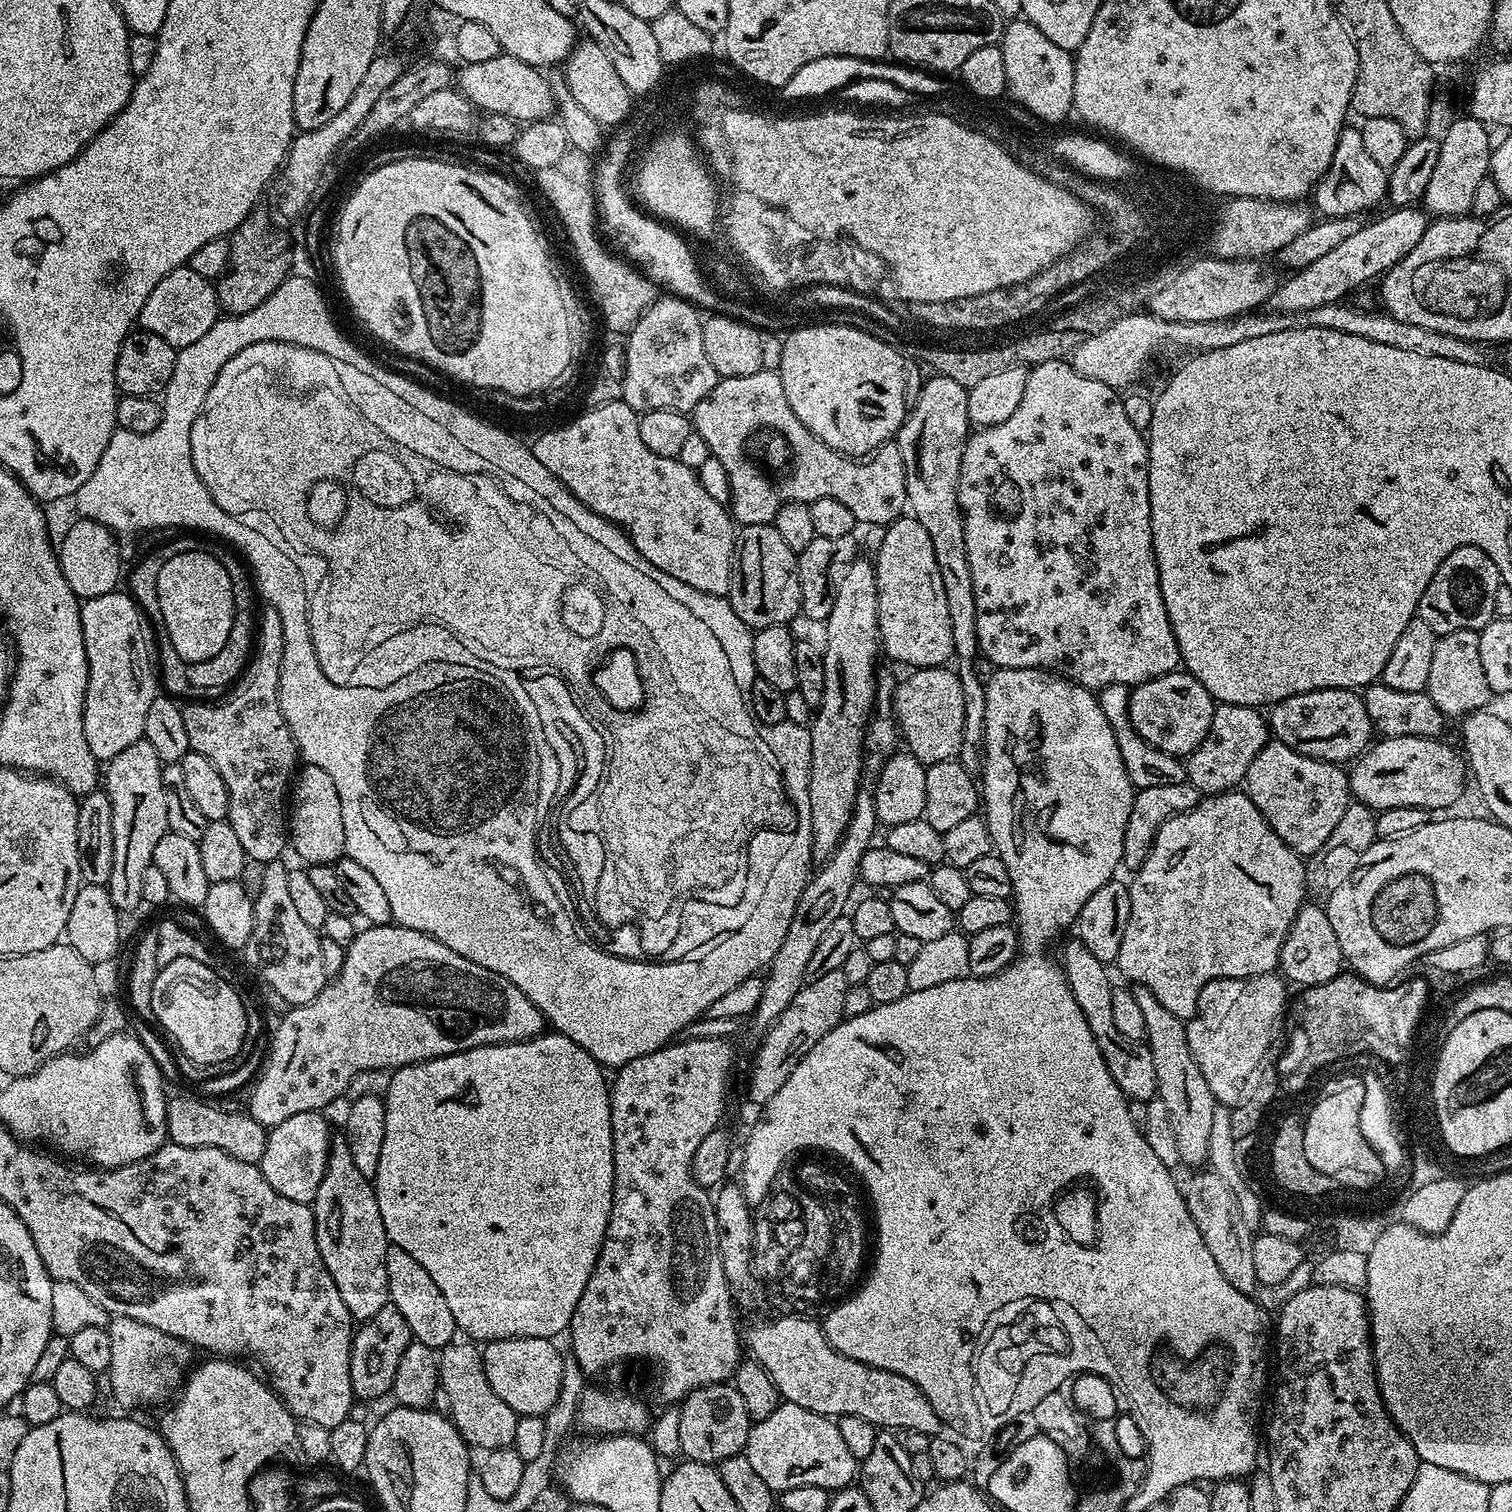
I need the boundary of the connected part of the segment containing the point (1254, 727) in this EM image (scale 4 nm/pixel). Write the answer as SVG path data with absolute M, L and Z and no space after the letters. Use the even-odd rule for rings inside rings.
M1217 703L1206 738L1186 760L1186 780L1202 794L1230 792L1245 783L1250 762L1270 742L1268 721L1250 706Z

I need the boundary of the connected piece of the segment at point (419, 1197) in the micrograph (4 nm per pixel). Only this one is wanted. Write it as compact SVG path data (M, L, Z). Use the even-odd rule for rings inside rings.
M555 1030L545 1031L539 1036L529 1040L513 1040L510 1044L491 1044L490 1046L478 1046L465 1052L455 1052L449 1056L439 1056L433 1060L423 1060L420 1064L407 1064L404 1068L395 1069L390 1078L390 1086L382 1099L386 1106L386 1138L382 1141L382 1158L378 1158L378 1170L374 1187L378 1198L378 1214L382 1214L382 1226L386 1226L389 1245L393 1248L406 1250L419 1264L426 1269L426 1274L434 1278L438 1290L442 1290L442 1298L446 1298L450 1305L450 1314L454 1314L454 1322L465 1337L476 1342L489 1340L512 1340L518 1338L546 1338L552 1340L556 1335L567 1333L568 1324L572 1321L574 1310L578 1306L578 1298L582 1298L582 1290L586 1290L586 1282L590 1282L590 1274L596 1268L596 1259L600 1253L600 1247L604 1244L604 1235L608 1229L608 1219L612 1209L612 1187L614 1186L614 1150L612 1149L612 1123L610 1122L610 1084L604 1081L605 1069L582 1046L570 1042L561 1032Z

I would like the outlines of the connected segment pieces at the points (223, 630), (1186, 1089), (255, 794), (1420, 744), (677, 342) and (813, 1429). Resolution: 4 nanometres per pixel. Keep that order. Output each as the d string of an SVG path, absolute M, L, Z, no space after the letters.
M177 555L171 564L166 563L158 573L158 606L162 606L162 622L166 622L166 634L170 634L170 642L174 642L174 650L185 665L214 658L230 638L236 617L236 590L230 582L229 569L224 560L216 564L208 556Z
M1141 984L1132 988L1134 999L1138 1002L1138 1007L1142 1009L1142 1019L1146 1022L1146 1041L1150 1054L1154 1054L1154 1074L1158 1078L1158 1086L1156 1091L1158 1097L1166 1104L1167 1113L1170 1114L1170 1125L1173 1126L1175 1141L1178 1142L1178 1154L1180 1155L1180 1164L1200 1164L1196 1166L1204 1166L1208 1164L1208 1155L1210 1154L1210 1130L1214 1123L1214 1110L1218 1107L1214 1094L1210 1094L1210 1086L1206 1086L1206 1078L1202 1078L1202 1070L1198 1070L1198 1062L1194 1062L1194 1054L1190 1054L1190 1042L1188 1041L1188 1030L1185 1021L1180 1020L1174 1014L1170 1014L1170 1010L1166 1010L1166 1006L1162 1006L1162 1002L1158 1002L1158 998L1154 998L1154 994L1150 994L1150 990L1146 990L1146 986Z
M265 607L263 611L258 616L258 631L254 636L254 655L249 659L238 683L228 693L233 692L217 704L185 703L182 722L186 722L189 749L202 754L202 758L210 758L210 762L214 762L214 767L218 769L218 774L222 774L222 782L226 782L226 788L230 794L227 821L234 828L235 836L242 844L242 850L245 851L247 859L257 860L266 865L271 860L281 859L285 855L283 853L284 846L286 850L284 799L290 796L290 785L298 768L298 763L296 764L298 749L280 705L282 618L278 618L278 610L273 608Z
M1389 736L1377 739L1351 765L1348 772L1351 795L1373 810L1390 806L1418 806L1435 810L1458 803L1464 792L1466 764L1458 752L1456 757L1455 750L1444 742L1431 736Z
M671 294L661 295L627 333L623 401L637 414L663 408L691 413L714 390L717 379L702 347L701 313L690 302Z
M787 1402L780 1403L766 1418L753 1423L743 1455L750 1458L750 1466L754 1466L754 1471L774 1494L794 1490L794 1486L822 1486L839 1490L849 1487L858 1476L858 1462L854 1454L850 1454L846 1442L842 1442L836 1420Z

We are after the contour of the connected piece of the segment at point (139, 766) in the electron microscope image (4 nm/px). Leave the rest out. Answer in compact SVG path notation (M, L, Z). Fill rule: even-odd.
M140 739L122 750L107 763L102 772L102 788L108 793L112 807L112 825L114 826L114 870L110 870L107 882L108 893L114 902L117 912L127 914L142 904L142 874L146 866L153 863L152 855L158 840L169 831L166 818L166 790L162 786L163 760L158 758L154 746L145 739Z

